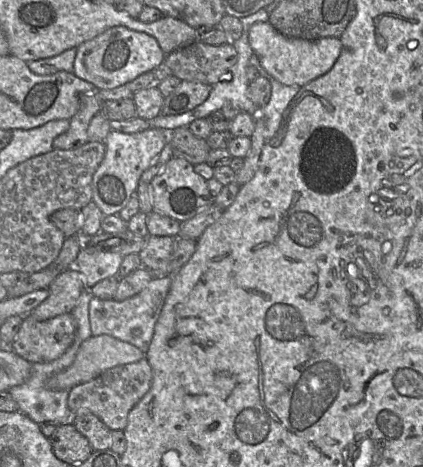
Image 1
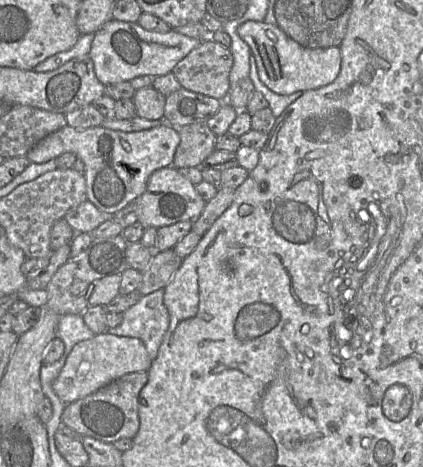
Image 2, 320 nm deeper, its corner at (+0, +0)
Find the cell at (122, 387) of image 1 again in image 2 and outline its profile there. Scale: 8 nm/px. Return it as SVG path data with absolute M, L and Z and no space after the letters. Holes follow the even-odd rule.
M148 371L125 374L85 398L67 404L61 421L81 436L114 443L121 438L133 439L140 426L139 393L148 381Z

